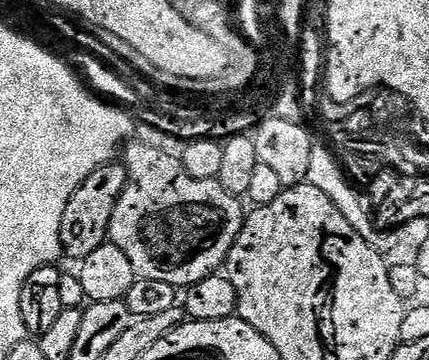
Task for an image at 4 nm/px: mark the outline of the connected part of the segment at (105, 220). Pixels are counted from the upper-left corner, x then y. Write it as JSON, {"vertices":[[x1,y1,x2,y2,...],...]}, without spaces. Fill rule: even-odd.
{"vertices":[[112,161,96,171,84,181,69,197,69,205,65,205,65,213,61,216,61,245,66,258,81,261,93,253,103,243,108,242,113,221,113,209,117,209,117,201,127,184,127,168,122,162]]}

